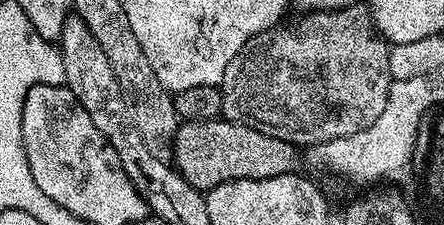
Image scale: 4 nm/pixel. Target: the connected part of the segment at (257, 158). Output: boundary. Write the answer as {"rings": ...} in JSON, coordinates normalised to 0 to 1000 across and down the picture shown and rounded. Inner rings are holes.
{"rings":[[[493,520],[448,547],[412,542],[392,613],[387,724],[423,822],[462,858],[514,804],[660,778],[673,756],[671,671],[664,640],[604,609],[604,591],[586,591],[577,573],[559,573],[559,556],[520,547],[516,529]]]}

